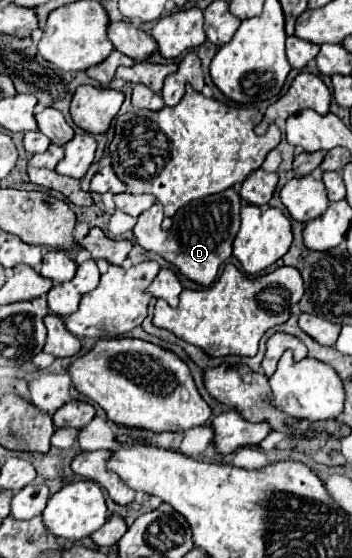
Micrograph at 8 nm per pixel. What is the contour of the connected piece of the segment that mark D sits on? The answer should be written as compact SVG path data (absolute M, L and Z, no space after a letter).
M229 188L219 194L207 196L203 200L193 200L193 202L185 204L183 208L177 210L177 214L173 218L173 228L163 230L161 228L163 208L157 202L139 216L139 220L133 228L133 234L141 248L161 254L183 276L187 276L189 280L193 280L197 284L209 286L217 278L219 266L231 256L231 246L233 246L233 240L235 240L235 236L239 232L239 224L241 224L239 210L241 210L241 196L235 188Z

